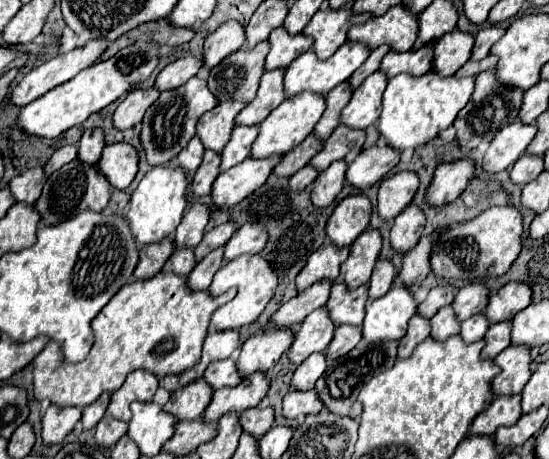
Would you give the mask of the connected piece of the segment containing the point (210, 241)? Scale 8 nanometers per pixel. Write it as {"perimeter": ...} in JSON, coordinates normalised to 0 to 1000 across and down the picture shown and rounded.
{"perimeter":[[[408,486],[408,490],[390,495],[386,503],[379,503],[379,508],[372,512],[372,521],[361,529],[361,538],[353,542],[357,569],[364,573],[383,547],[390,547],[390,542],[412,534],[412,525],[423,516],[426,503],[430,503],[430,490],[423,490],[423,486]]]}

